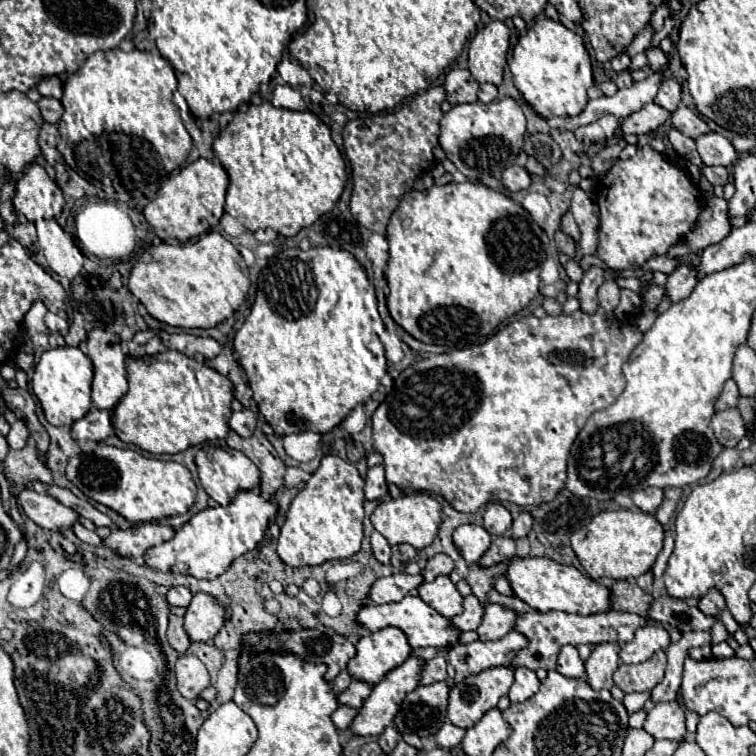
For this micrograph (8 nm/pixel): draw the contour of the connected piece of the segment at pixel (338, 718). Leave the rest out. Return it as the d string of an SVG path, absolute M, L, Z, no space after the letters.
M339 705L337 711L331 715L331 719L333 719L333 723L335 723L335 727L337 727L339 731L347 731L347 727L349 727L351 719L355 719L355 715L357 715L357 711L355 711L353 707L343 707L343 705Z

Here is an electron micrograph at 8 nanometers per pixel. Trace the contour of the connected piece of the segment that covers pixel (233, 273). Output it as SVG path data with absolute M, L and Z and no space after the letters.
M209 231L185 245L149 247L129 277L129 291L147 307L149 315L183 329L217 327L241 307L249 287L249 269L241 253L219 231Z

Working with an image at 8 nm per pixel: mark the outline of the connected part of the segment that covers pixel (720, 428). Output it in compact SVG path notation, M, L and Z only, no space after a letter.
M737 409L721 411L721 413L713 415L711 429L723 447L735 447L739 443L739 439L747 433Z

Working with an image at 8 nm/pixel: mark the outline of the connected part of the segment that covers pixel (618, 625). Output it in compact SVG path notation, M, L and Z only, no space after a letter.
M529 611L517 617L513 629L527 639L527 647L519 649L517 655L511 659L509 669L527 667L531 671L535 669L555 669L559 649L563 645L581 645L581 643L603 643L603 641L615 641L615 643L627 643L633 639L635 629L647 625L645 619L639 619L639 615L621 613L621 611L607 611L599 615L571 615L563 611L549 611L549 613L537 613Z

